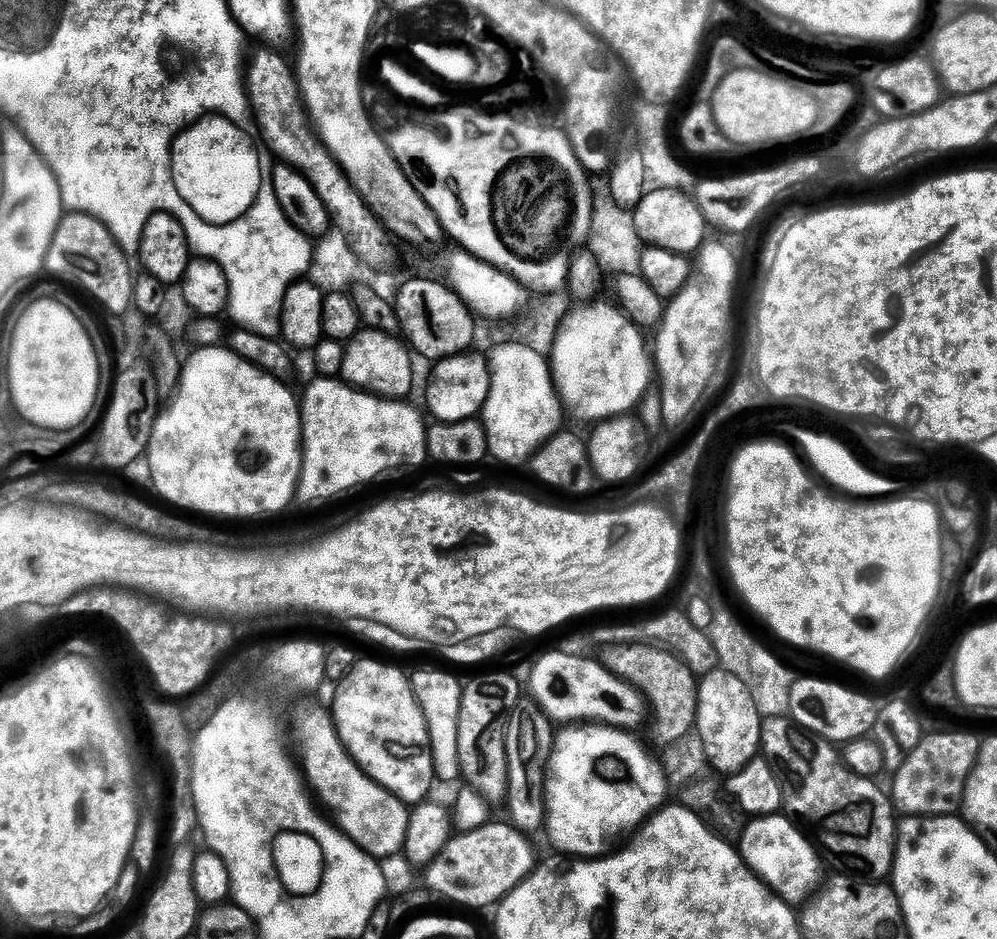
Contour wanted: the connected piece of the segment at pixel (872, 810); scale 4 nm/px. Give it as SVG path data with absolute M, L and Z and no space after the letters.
M787 715L765 716L761 719L760 750L763 759L772 765L777 778L780 779L784 791L783 811L797 821L804 820L803 831L825 853L828 851L838 863L845 864L848 868L868 868L867 875L873 881L883 881L892 871L898 831L898 812L889 793L885 789L883 792L876 785L875 779L851 772L844 765L843 755L831 743L820 742L817 743L817 748L811 748L803 738L805 739L798 731L797 725Z

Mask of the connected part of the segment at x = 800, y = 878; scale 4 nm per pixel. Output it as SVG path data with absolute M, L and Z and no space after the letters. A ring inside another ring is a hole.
M787 815L749 819L744 825L744 835L738 841L738 851L749 868L788 904L807 905L821 887L821 853L817 845Z

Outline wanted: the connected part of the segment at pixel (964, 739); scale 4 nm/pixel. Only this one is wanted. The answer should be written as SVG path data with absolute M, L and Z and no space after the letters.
M968 732L925 735L895 769L890 796L901 813L912 816L950 816L961 807L964 787L980 753L981 737Z

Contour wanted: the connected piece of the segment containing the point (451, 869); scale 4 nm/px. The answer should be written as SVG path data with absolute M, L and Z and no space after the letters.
M488 822L472 832L448 841L444 852L430 864L425 875L429 886L454 902L474 908L493 907L502 901L532 872L536 865L531 840L518 828Z

